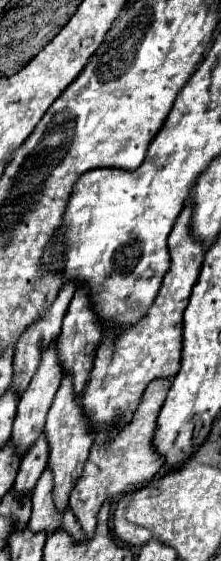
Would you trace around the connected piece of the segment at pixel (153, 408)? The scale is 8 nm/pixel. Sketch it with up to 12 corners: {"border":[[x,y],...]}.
{"border":[[150,384],[112,448],[94,440],[70,510],[86,538],[106,500],[148,484],[170,384]]}

